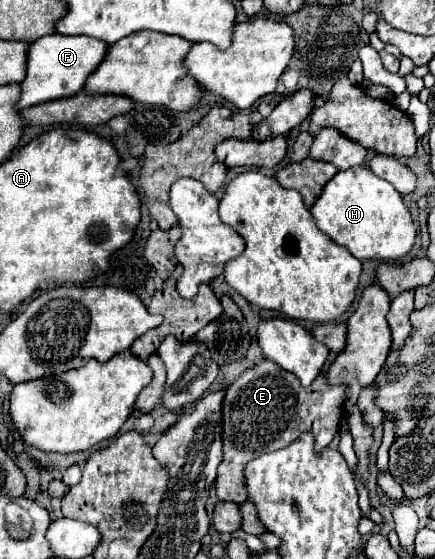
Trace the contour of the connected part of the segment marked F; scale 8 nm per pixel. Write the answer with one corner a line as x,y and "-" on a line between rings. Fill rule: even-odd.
52,33
52,35
32,41
26,51
26,77
20,83
22,93
20,93
20,99
16,101
16,109
22,111
46,101
54,101
58,97
76,95
84,87
86,77
104,59
106,49
108,45
100,39
66,37
60,33

